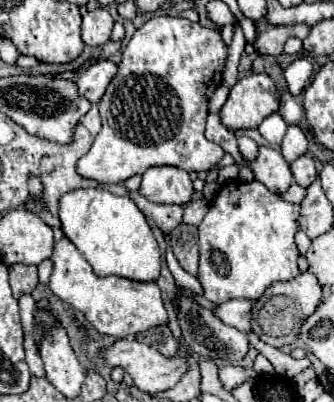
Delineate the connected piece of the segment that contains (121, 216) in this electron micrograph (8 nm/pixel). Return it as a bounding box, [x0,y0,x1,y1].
[60,188,160,282]

